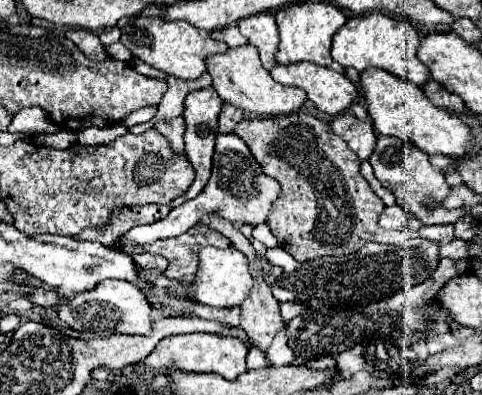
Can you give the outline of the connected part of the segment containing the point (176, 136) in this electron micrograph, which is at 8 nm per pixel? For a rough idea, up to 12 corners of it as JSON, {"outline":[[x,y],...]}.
{"outline":[[181,116],[157,122],[155,128],[169,140],[171,150],[185,152]]}

